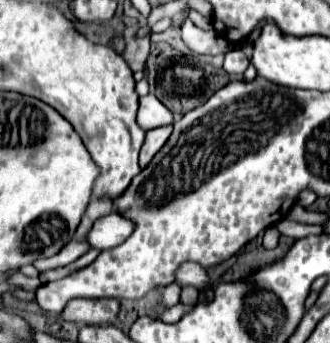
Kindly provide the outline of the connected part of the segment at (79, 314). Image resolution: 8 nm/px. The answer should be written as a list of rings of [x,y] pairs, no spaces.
[[[71,299],[61,317],[77,325],[113,325],[119,315],[117,299]]]

